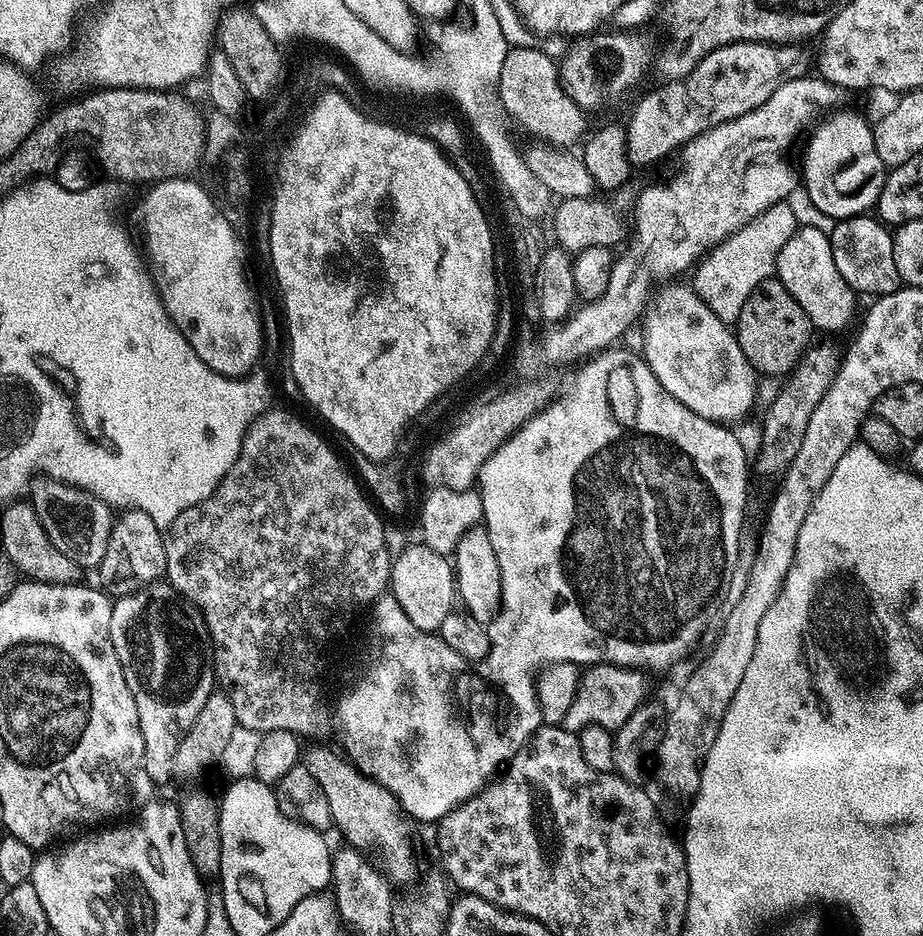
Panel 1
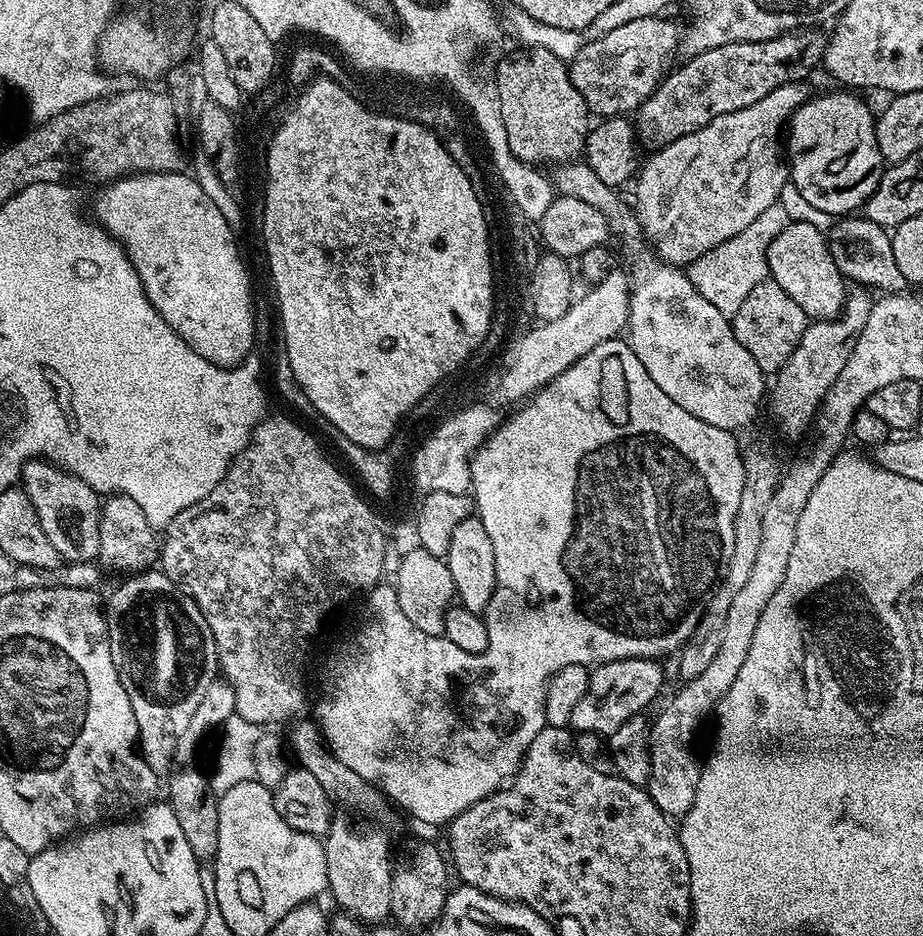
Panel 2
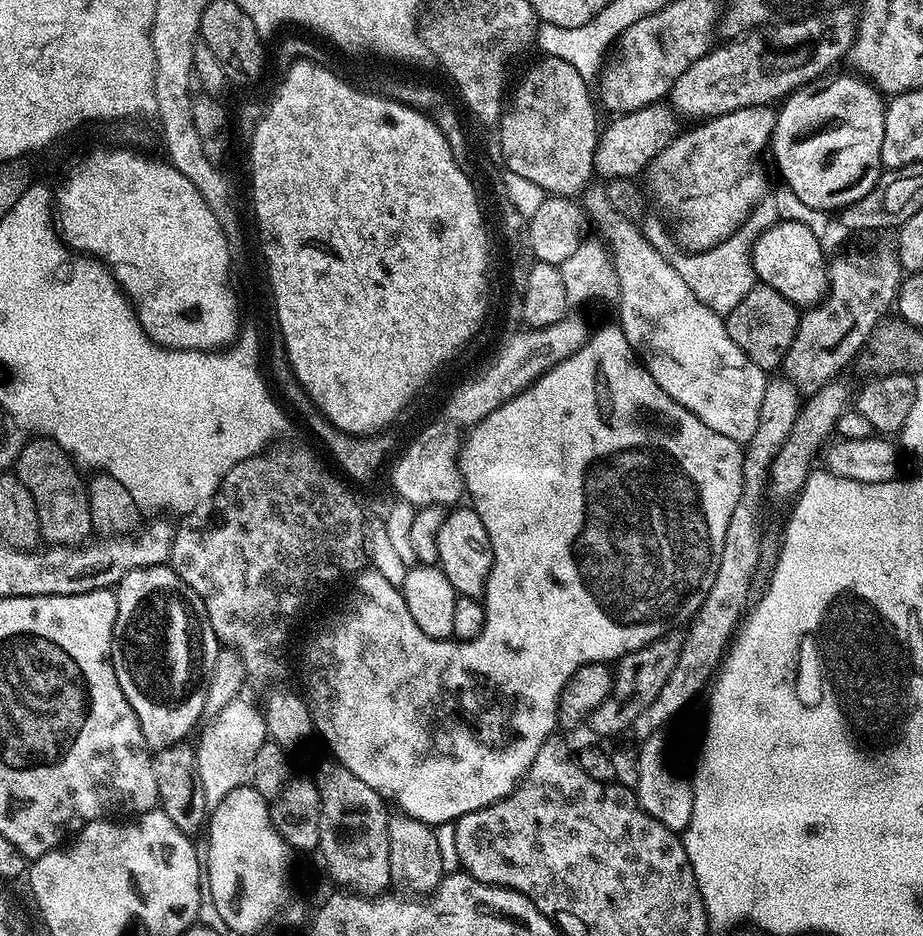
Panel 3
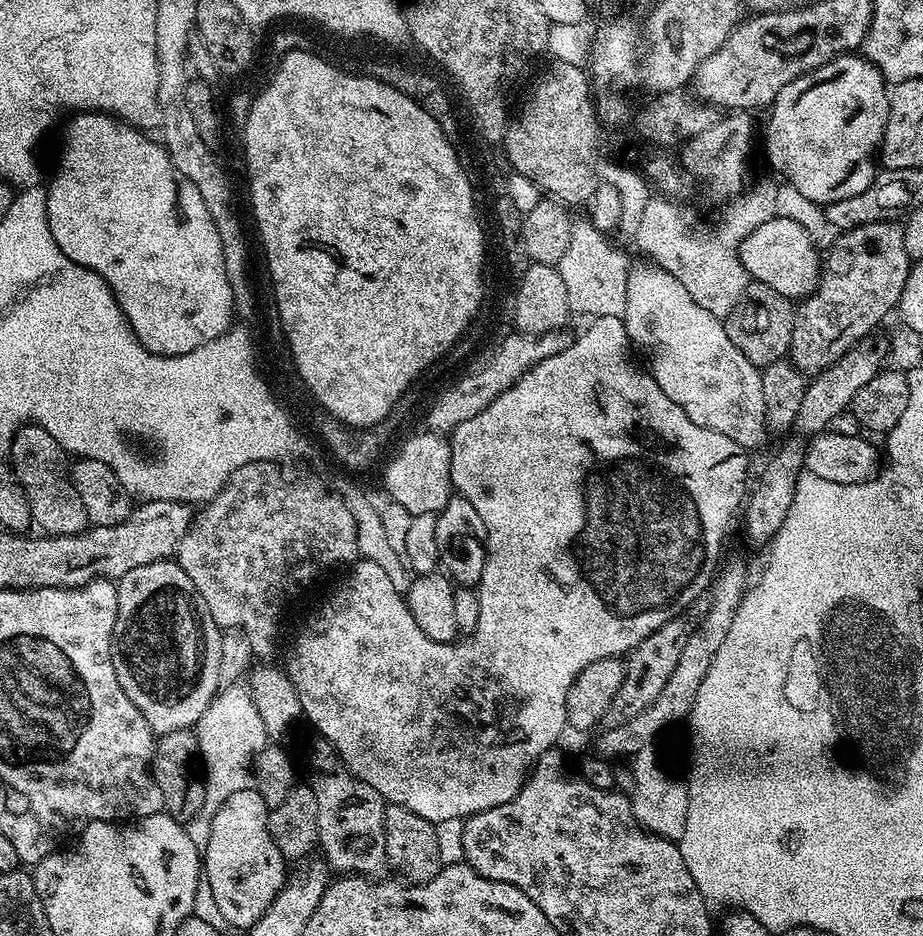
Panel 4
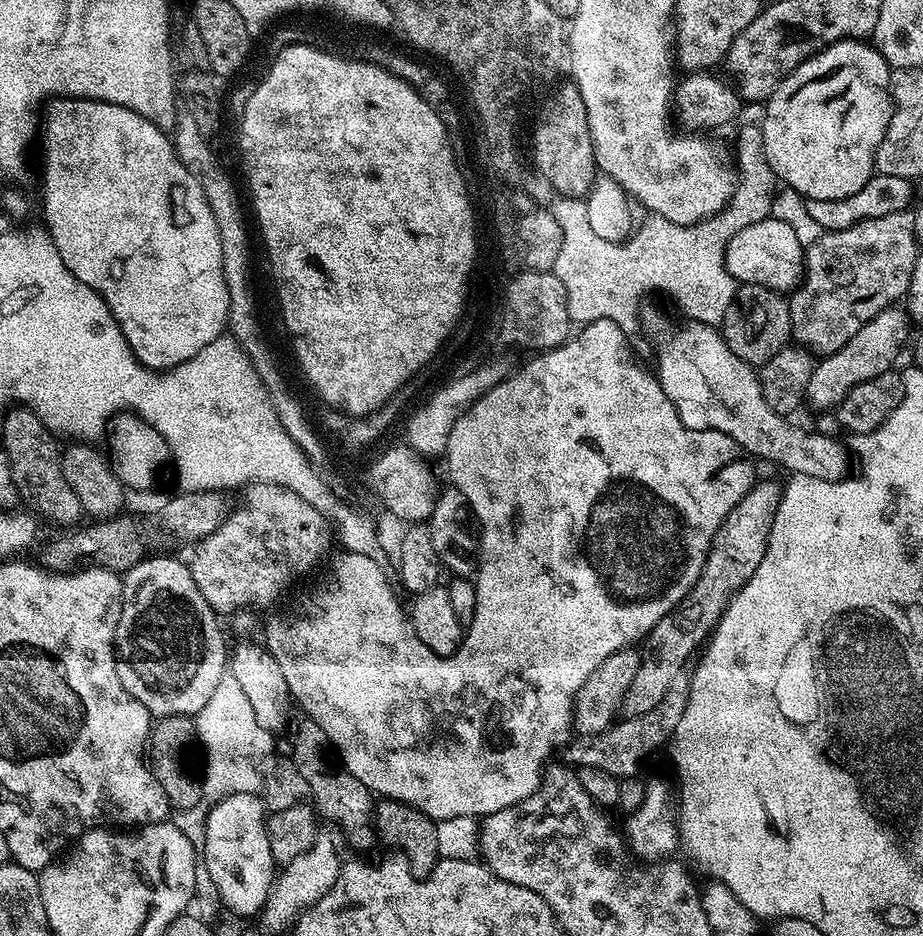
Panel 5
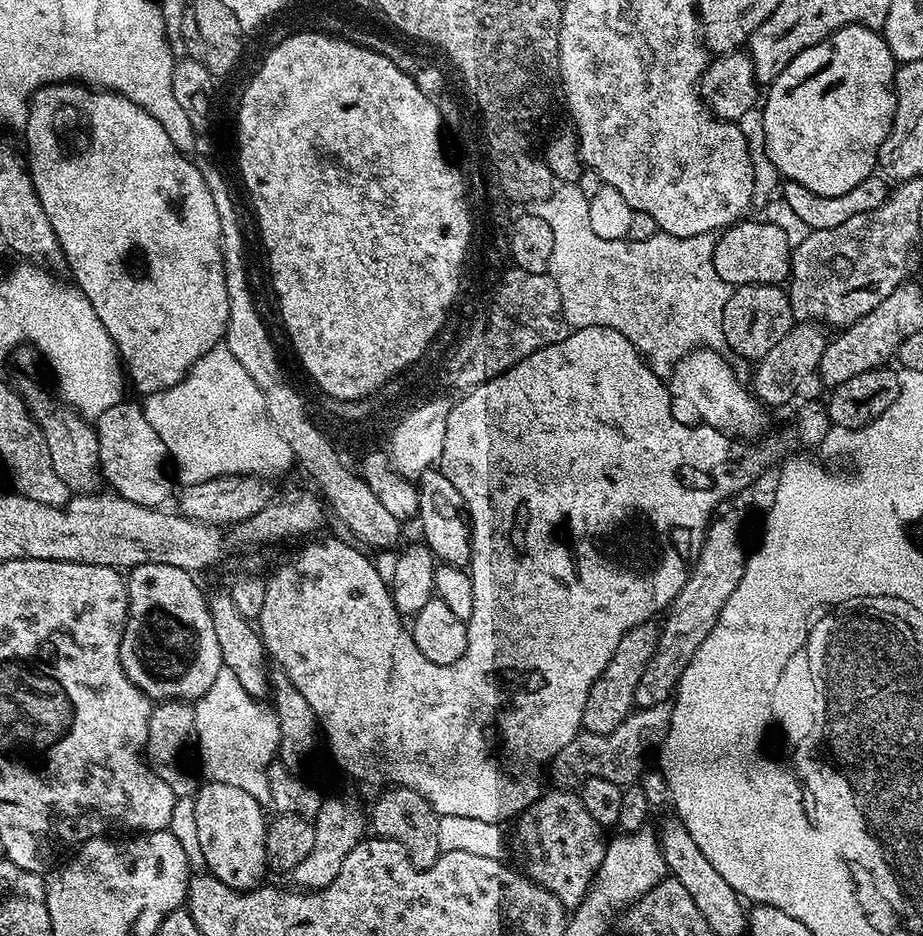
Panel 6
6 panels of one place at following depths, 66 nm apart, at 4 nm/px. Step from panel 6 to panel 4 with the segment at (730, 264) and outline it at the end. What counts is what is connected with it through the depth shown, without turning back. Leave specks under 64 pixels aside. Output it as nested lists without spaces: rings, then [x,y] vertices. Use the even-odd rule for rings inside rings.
[[[775,216],[770,222],[762,222],[740,243],[740,261],[755,283],[770,286],[770,290],[778,290],[778,294],[799,302],[820,281],[822,256],[819,251],[816,253],[816,246],[817,241],[798,222]]]

